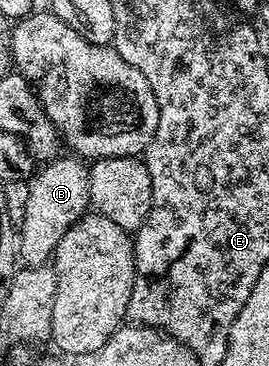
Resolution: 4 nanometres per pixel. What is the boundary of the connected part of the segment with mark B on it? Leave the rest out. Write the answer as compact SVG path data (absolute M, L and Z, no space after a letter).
M59 156L54 161L45 163L29 179L28 204L24 208L24 216L16 234L16 250L26 266L41 266L49 263L64 232L68 232L68 228L87 213L90 206L87 167L77 157L66 157Z

